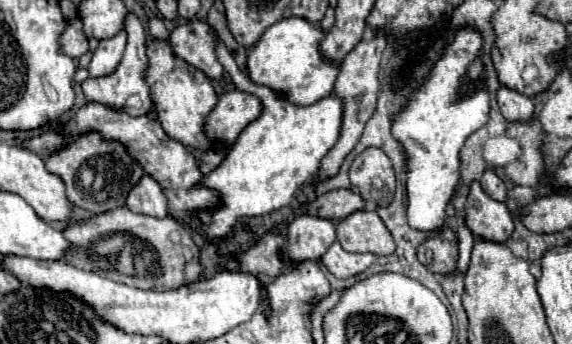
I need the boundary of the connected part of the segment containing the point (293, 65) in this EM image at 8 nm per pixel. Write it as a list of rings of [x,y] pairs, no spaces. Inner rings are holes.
[[[292,16],[274,26],[270,26],[262,38],[254,44],[248,54],[248,74],[254,84],[274,88],[276,92],[286,94],[294,104],[314,104],[322,96],[334,94],[334,82],[340,72],[340,66],[322,58],[320,40],[322,28],[304,18]]]

